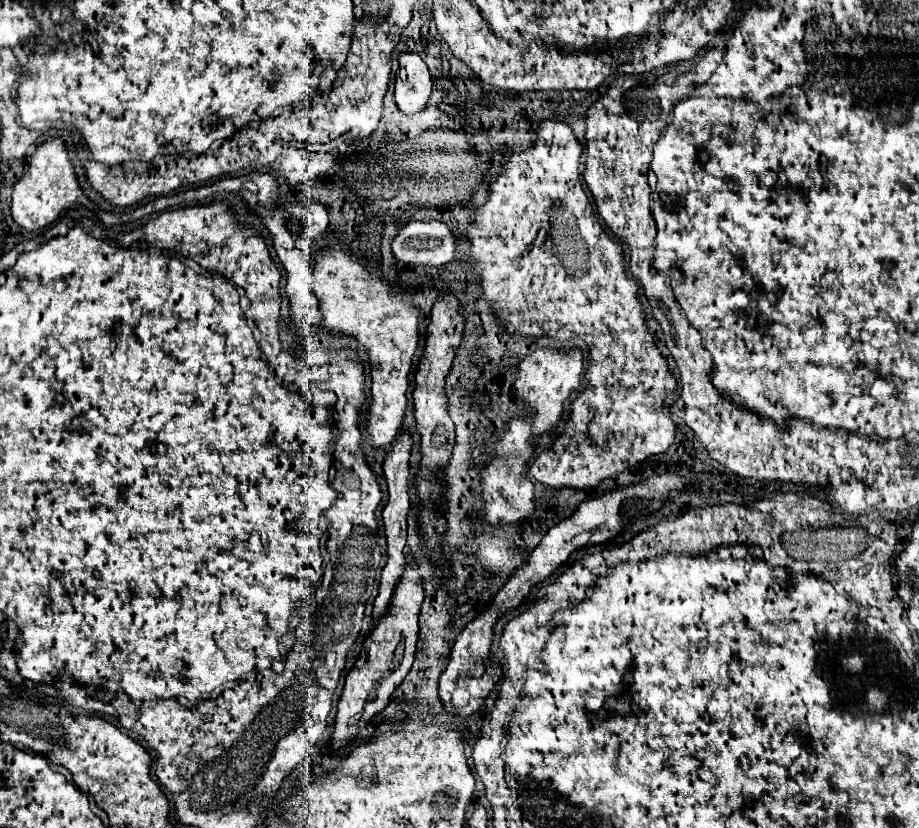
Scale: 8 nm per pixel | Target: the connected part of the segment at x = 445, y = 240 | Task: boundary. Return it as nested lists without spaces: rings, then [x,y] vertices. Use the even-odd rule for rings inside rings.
[[[439,220],[409,222],[393,240],[393,254],[405,264],[443,266],[455,260],[455,236]]]

